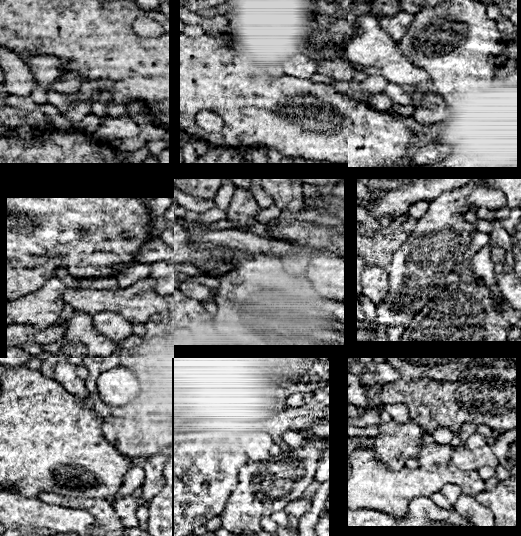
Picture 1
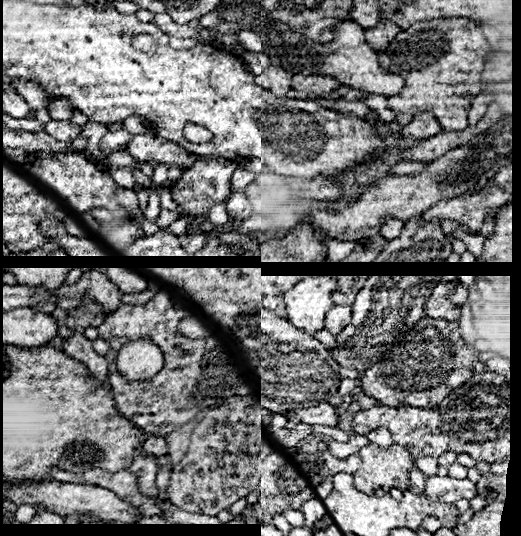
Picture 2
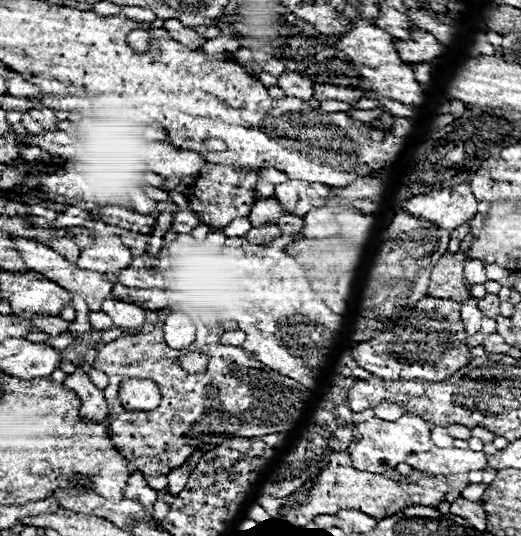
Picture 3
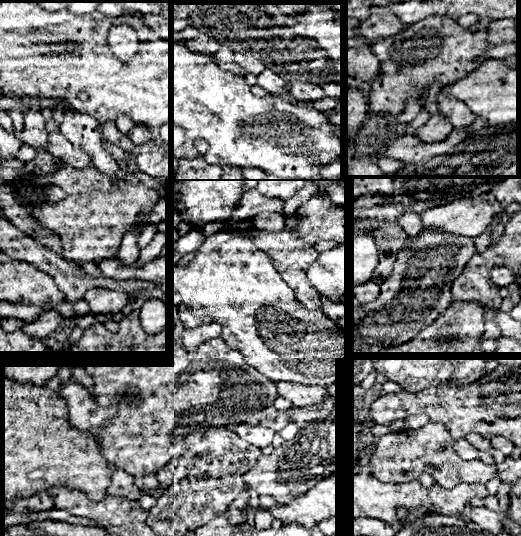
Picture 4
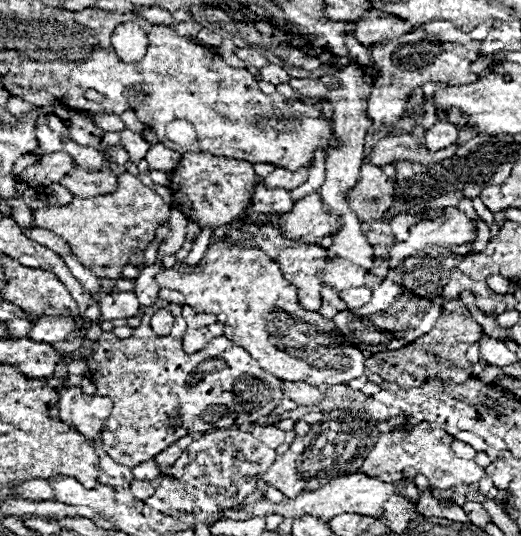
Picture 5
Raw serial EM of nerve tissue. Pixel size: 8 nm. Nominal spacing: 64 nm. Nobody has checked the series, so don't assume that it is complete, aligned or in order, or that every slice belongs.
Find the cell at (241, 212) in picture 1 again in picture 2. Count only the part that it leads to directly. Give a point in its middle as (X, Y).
(239, 207)

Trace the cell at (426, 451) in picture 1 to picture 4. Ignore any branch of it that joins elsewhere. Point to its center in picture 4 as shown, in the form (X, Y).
(363, 497)

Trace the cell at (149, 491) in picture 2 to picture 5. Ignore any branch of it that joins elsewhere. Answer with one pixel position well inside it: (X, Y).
(112, 475)

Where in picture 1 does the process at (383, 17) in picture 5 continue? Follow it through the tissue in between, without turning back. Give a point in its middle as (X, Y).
(398, 25)

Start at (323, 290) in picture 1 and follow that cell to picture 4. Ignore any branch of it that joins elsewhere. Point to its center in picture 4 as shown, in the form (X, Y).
(338, 272)

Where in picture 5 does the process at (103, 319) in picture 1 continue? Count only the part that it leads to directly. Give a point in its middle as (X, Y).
(116, 305)

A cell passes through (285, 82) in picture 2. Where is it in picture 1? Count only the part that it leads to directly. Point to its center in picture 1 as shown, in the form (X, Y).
(302, 66)

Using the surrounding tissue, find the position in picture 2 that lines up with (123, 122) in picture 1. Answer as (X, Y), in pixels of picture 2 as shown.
(119, 137)

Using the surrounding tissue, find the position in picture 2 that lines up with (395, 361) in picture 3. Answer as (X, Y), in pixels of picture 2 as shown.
(392, 389)

